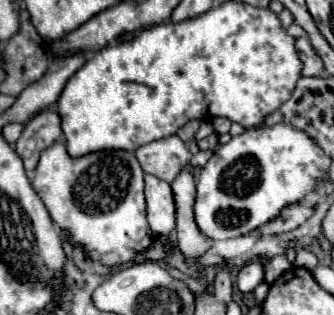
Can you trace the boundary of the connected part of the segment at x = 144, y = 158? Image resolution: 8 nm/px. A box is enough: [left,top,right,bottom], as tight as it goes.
[135,135,213,183]

